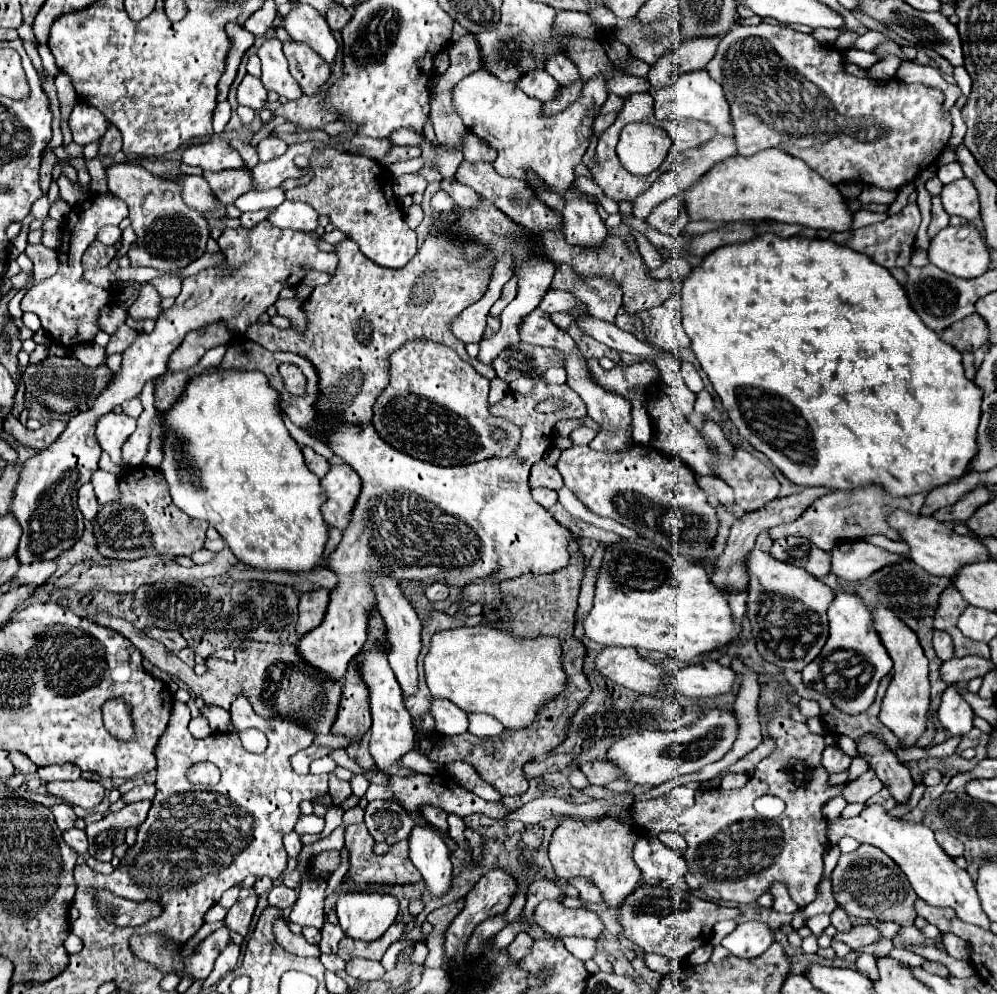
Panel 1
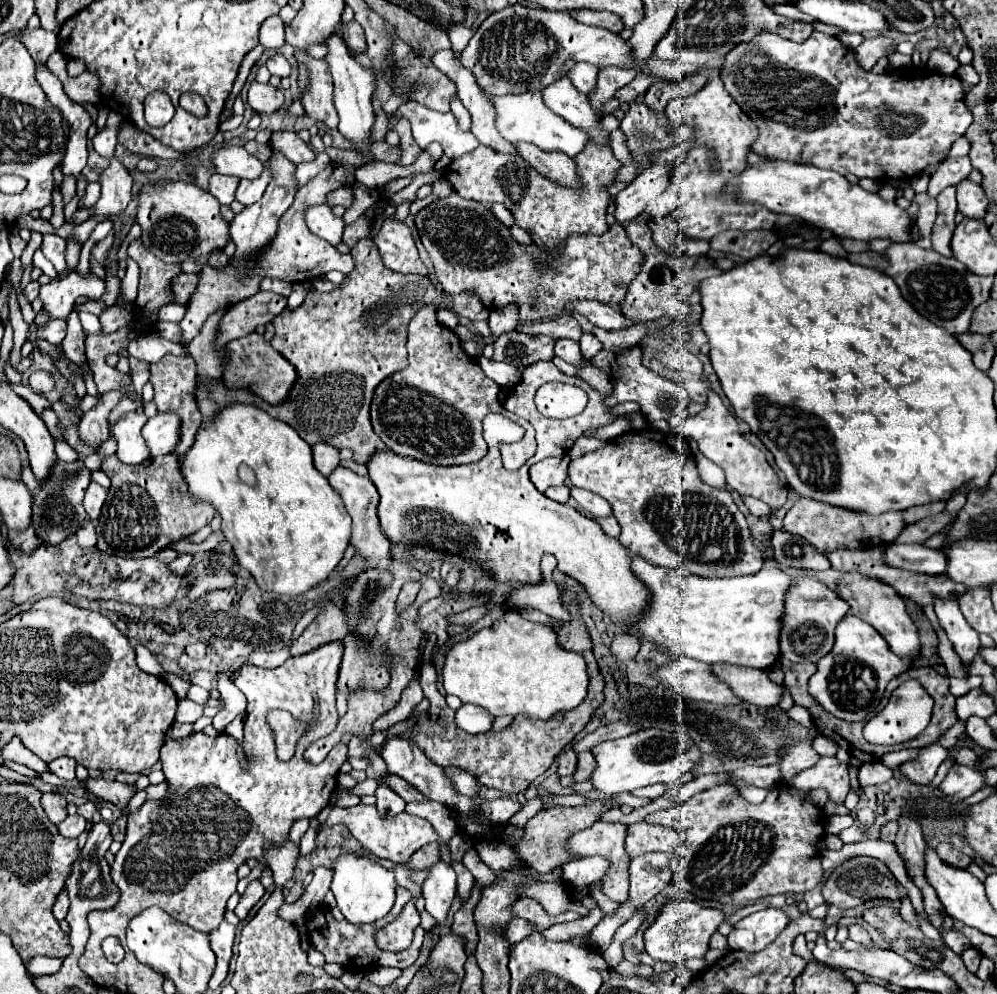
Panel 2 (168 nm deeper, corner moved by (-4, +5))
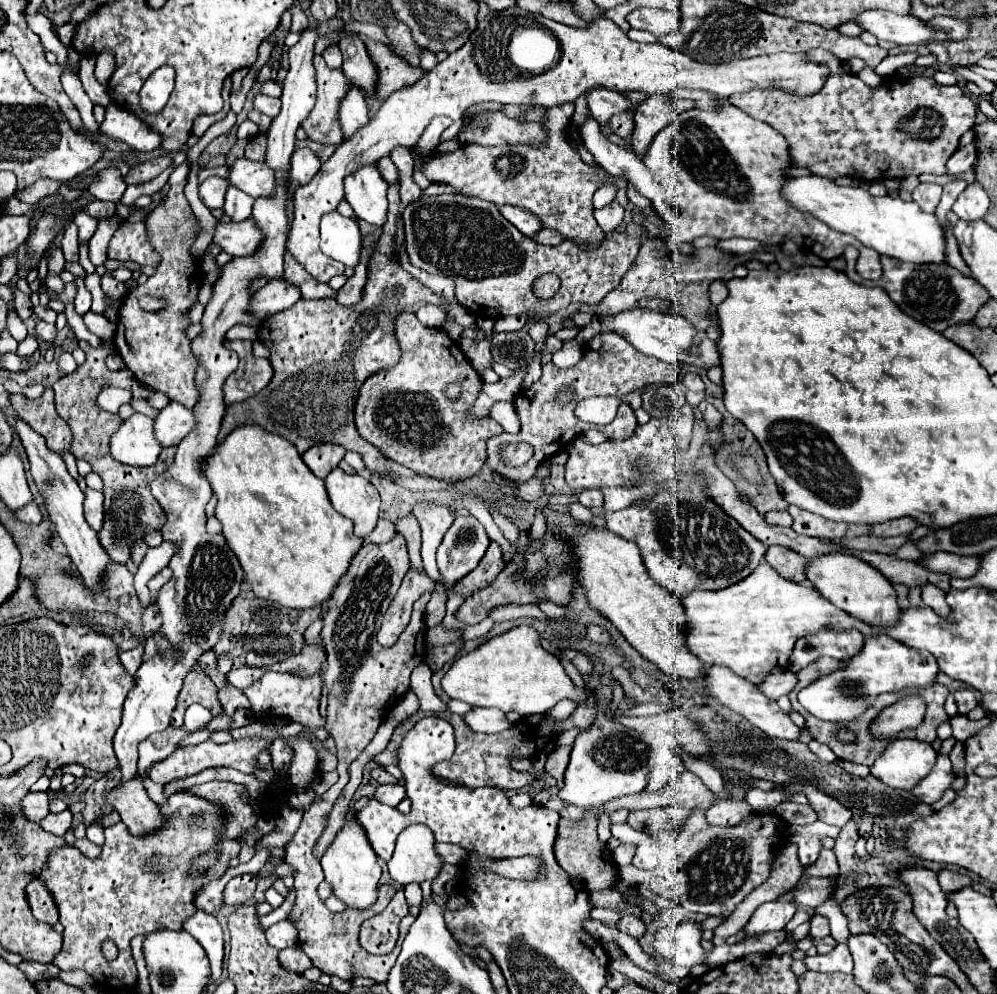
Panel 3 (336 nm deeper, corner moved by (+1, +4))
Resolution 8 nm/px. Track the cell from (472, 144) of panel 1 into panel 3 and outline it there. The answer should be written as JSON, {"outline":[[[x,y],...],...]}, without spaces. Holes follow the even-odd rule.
{"outline":[[[518,6],[492,12],[478,22],[472,38],[460,50],[426,72],[424,78],[412,86],[404,86],[404,90],[386,98],[368,126],[362,126],[352,138],[344,140],[322,164],[312,182],[296,190],[288,250],[318,282],[328,282],[332,276],[344,274],[346,266],[320,249],[320,218],[334,212],[344,200],[344,178],[354,174],[356,166],[376,164],[398,146],[416,148],[418,136],[434,116],[448,116],[452,120],[462,118],[466,108],[484,100],[484,86],[500,86],[500,104],[552,108],[562,102],[574,102],[584,90],[596,86],[616,92],[640,90],[646,94],[668,94],[674,88],[698,88],[720,98],[776,86],[788,94],[808,96],[822,90],[826,78],[828,68],[808,60],[806,54],[778,52],[748,60],[732,60],[728,64],[702,64],[658,42],[632,42],[620,26],[604,16],[596,18],[588,28],[572,28],[540,14],[520,10]]]}

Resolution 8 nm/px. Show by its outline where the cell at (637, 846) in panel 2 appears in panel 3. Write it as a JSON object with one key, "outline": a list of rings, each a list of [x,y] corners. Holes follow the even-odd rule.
{"outline":[[[622,844],[616,850],[612,850],[612,856],[614,856],[614,860],[616,860],[618,866],[628,866],[630,860],[632,860],[632,856],[634,856],[634,852],[636,852],[634,844]]]}

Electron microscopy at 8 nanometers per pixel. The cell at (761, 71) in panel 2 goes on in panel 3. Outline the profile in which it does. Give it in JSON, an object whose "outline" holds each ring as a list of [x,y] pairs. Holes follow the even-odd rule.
{"outline":[[[812,50],[808,58],[828,66],[830,76],[824,84],[824,90],[810,96],[798,98],[796,94],[786,94],[780,90],[754,90],[746,94],[736,94],[730,98],[730,104],[746,112],[748,116],[770,124],[790,142],[790,154],[794,166],[808,168],[816,176],[826,176],[830,180],[838,176],[850,176],[858,180],[876,180],[876,178],[908,178],[928,174],[946,174],[944,166],[948,158],[958,150],[960,138],[964,132],[972,130],[976,124],[978,102],[972,100],[960,86],[942,86],[932,78],[910,78],[910,80],[892,80],[892,84],[880,84],[876,90],[870,90],[858,76],[844,70],[844,64],[826,50]]]}

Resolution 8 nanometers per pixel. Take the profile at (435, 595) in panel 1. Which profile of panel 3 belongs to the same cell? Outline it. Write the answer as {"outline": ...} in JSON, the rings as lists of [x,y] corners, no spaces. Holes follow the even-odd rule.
{"outline":[[[456,516],[436,552],[442,578],[456,584],[460,578],[464,578],[464,574],[478,566],[488,544],[490,538],[474,516]]]}

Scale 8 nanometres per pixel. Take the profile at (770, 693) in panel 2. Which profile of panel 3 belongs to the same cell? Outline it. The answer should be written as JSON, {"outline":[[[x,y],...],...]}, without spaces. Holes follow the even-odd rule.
{"outline":[[[778,670],[770,674],[758,688],[762,694],[766,694],[772,700],[778,700],[784,694],[790,694],[790,690],[798,684],[798,676],[792,670]]]}

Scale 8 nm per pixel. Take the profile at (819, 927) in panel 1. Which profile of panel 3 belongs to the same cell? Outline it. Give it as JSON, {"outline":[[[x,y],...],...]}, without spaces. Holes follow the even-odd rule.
{"outline":[[[838,944],[826,956],[804,958],[804,964],[808,970],[814,970],[814,972],[846,972],[846,974],[852,972],[852,956],[846,944]]]}

